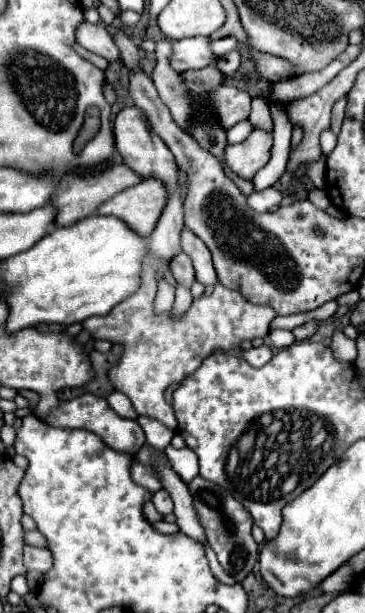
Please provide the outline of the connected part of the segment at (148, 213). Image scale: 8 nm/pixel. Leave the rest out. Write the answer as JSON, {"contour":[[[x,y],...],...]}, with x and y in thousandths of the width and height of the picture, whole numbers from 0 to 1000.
{"contour":[[[408,290],[386,300],[370,300],[288,333],[266,339],[271,352],[315,352],[337,359],[370,382],[386,388],[403,388],[430,362],[430,352],[441,349],[441,339],[452,336],[458,310],[441,297]]]}

